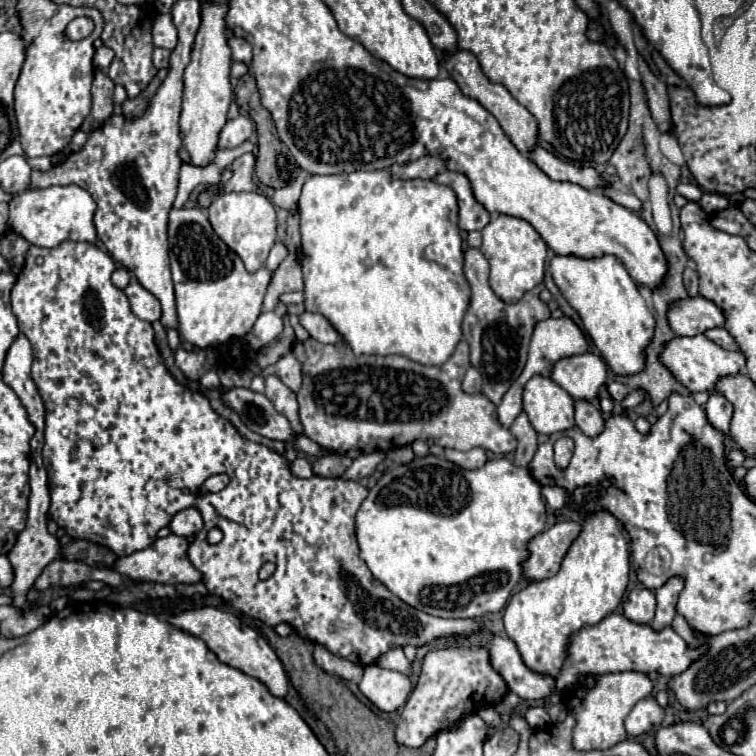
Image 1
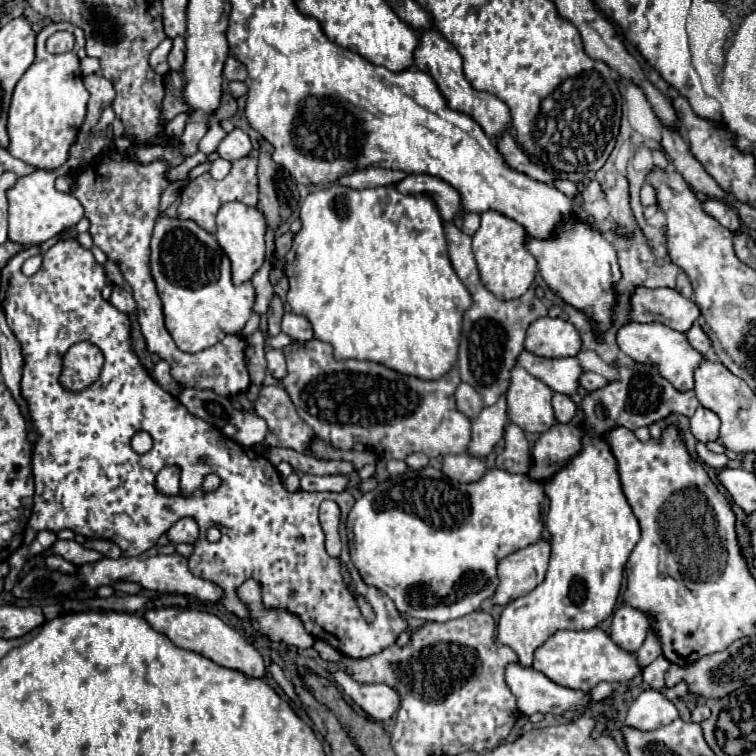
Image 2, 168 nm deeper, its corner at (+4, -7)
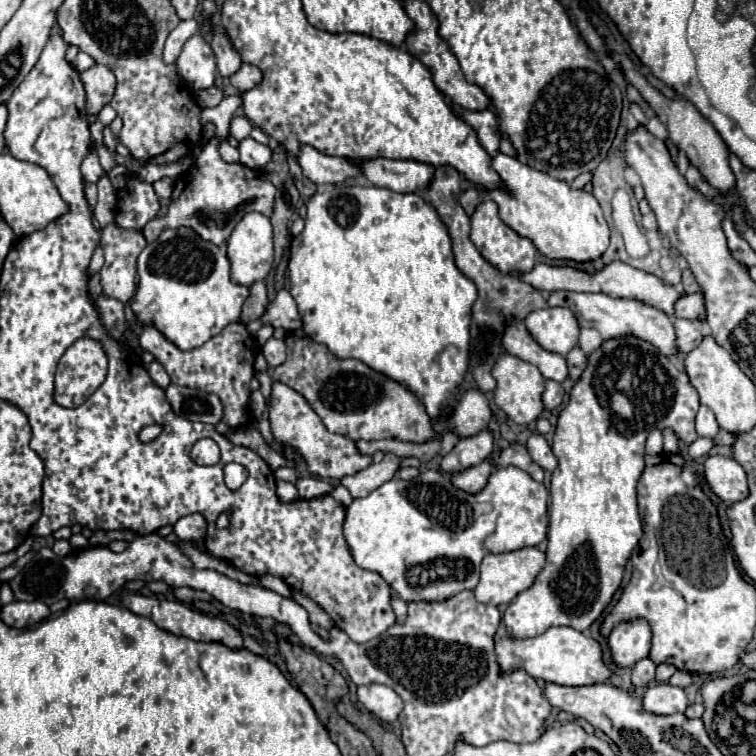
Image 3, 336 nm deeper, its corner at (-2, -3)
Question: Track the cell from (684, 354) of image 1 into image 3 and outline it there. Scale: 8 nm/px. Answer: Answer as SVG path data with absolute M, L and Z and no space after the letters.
M553 291L547 299L549 307L567 307L573 311L581 327L593 327L597 329L603 339L607 337L619 337L619 335L635 335L643 337L645 341L651 341L663 355L677 353L675 349L675 329L673 319L665 315L663 311L639 301L639 299L627 299L627 297L609 297L605 293L575 293L575 291Z

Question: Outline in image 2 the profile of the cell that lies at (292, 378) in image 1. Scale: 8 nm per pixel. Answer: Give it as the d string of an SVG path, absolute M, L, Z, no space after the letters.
M269 349L267 351L267 369L269 369L269 373L277 381L285 379L285 375L287 375L287 363L285 363L283 351L279 351L279 349Z

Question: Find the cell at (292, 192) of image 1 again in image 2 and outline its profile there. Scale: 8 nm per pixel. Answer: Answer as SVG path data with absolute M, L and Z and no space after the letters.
M265 258L263 267L261 267L261 269L253 275L253 279L251 279L251 283L253 283L255 291L257 291L255 309L253 309L253 311L257 311L257 313L265 313L267 307L269 307L269 303L271 303L271 299L273 299L273 295L275 295L271 283L269 283L269 277L267 277L267 275L269 275L269 269L271 269L271 263L268 258Z

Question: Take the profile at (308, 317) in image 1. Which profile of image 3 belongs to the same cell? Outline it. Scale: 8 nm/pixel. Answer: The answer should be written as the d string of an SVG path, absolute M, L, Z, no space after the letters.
M281 289L277 297L267 305L265 313L261 315L263 325L271 327L283 327L285 331L301 329L301 317L297 311L297 305L287 289Z

